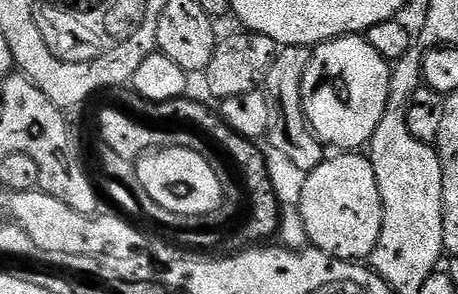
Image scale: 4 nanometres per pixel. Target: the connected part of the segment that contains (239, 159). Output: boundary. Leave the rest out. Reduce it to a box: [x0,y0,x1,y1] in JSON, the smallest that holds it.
[140,96,282,255]

